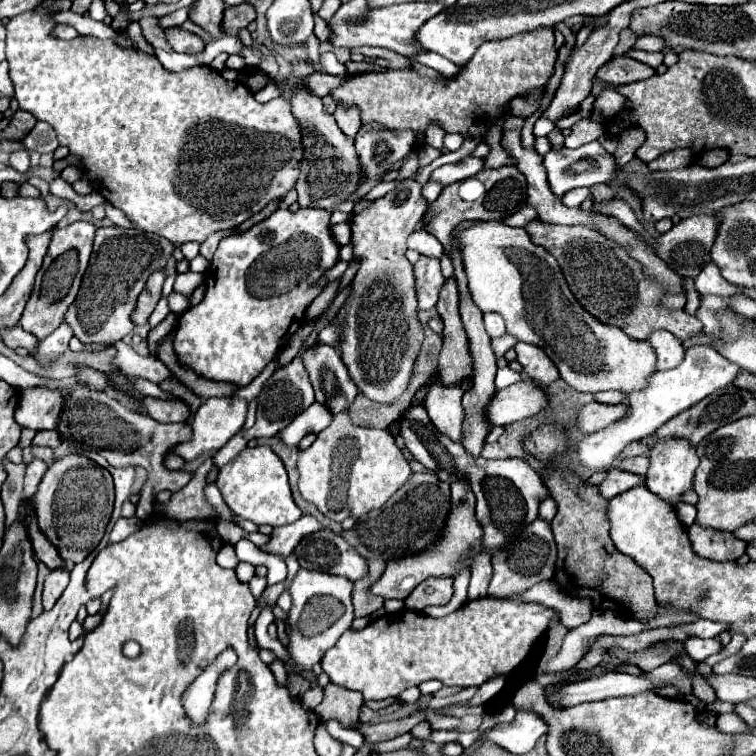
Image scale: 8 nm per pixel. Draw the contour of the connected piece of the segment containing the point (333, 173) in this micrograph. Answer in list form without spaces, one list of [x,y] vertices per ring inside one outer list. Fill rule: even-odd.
[[[301,85],[293,91],[291,105],[293,105],[293,115],[299,119],[299,125],[303,129],[303,145],[305,145],[301,177],[295,187],[299,193],[297,201],[301,207],[333,211],[337,203],[345,201],[359,187],[361,175],[359,175],[359,161],[355,155],[355,143],[353,139],[347,139],[345,133],[337,127],[335,119],[323,111],[321,99],[301,89]]]

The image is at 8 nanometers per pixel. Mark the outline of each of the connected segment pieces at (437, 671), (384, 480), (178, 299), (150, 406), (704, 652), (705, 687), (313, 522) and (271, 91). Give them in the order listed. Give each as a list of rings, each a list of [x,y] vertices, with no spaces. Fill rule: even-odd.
[[[495,597],[467,601],[455,613],[441,619],[403,609],[399,613],[385,613],[359,631],[347,629],[335,647],[325,653],[321,667],[331,683],[359,691],[365,701],[397,697],[407,687],[429,679],[455,687],[479,687],[493,677],[507,677],[521,665],[537,639],[549,633],[555,617],[557,613],[541,603]]]
[[[347,410],[333,417],[331,425],[317,435],[311,447],[299,451],[297,471],[303,499],[313,503],[335,523],[379,509],[409,481],[409,475],[413,475],[409,461],[403,457],[389,431],[357,427],[351,423]]]
[[[173,291],[173,293],[169,295],[169,307],[171,307],[171,311],[173,311],[175,315],[181,315],[185,309],[189,309],[189,299],[191,299],[191,297]]]
[[[147,397],[143,399],[143,407],[149,413],[149,417],[157,419],[159,423],[183,423],[189,419],[189,407],[181,399],[161,401]]]
[[[689,637],[685,641],[685,651],[693,661],[703,661],[709,655],[715,655],[723,645],[719,639],[701,639],[701,637]]]
[[[701,679],[693,681],[693,695],[703,703],[713,703],[717,699],[713,695],[713,687],[709,687],[709,683],[701,683]]]
[[[301,515],[301,519],[297,519],[295,523],[273,527],[273,531],[269,535],[269,541],[265,543],[265,547],[261,547],[261,551],[285,559],[305,535],[315,533],[319,529],[325,529],[325,527],[315,517]]]
[[[267,85],[267,87],[263,87],[261,91],[257,91],[255,93],[255,99],[259,101],[259,103],[267,103],[267,101],[271,101],[271,99],[275,99],[275,97],[279,97],[281,93],[279,93],[279,89],[277,89],[277,85]]]

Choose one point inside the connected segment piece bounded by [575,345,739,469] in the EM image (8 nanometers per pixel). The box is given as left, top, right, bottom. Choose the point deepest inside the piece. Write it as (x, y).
(703, 371)

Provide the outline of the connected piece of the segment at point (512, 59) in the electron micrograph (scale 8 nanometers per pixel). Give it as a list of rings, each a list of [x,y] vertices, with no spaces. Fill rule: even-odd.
[[[541,27],[525,35],[483,43],[455,77],[429,79],[419,75],[413,67],[365,71],[349,75],[343,85],[331,91],[331,97],[345,109],[357,107],[363,125],[379,123],[391,131],[411,129],[415,135],[421,135],[435,123],[443,127],[445,133],[459,133],[465,139],[481,139],[509,109],[513,97],[523,97],[547,85],[553,75],[555,59],[557,49],[553,29]]]

